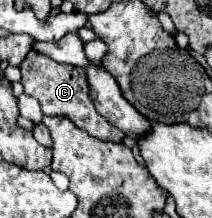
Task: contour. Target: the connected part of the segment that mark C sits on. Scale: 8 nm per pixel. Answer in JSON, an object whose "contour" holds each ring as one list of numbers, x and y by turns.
{"contour":[[30,50,24,62,20,64,22,70,22,86,24,94,36,98,42,104,42,112,48,116,68,116,78,128,86,130,90,136,96,136,100,140,110,140,110,142,122,142,126,136,118,128,112,128,104,116,100,116,94,108,94,102,90,98,88,90,88,80,84,68,72,68,70,64,58,64,46,54,40,54,36,50]]}

